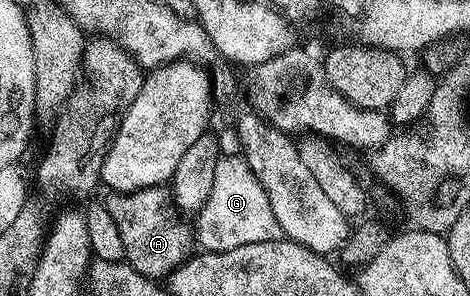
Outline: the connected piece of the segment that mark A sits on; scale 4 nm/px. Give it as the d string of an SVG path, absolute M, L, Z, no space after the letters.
M161 185L125 193L125 199L114 201L112 216L112 219L116 219L116 227L120 227L120 239L124 239L125 260L140 275L151 279L169 278L175 269L180 268L192 256L196 240L191 222L184 219L174 204L173 192Z

